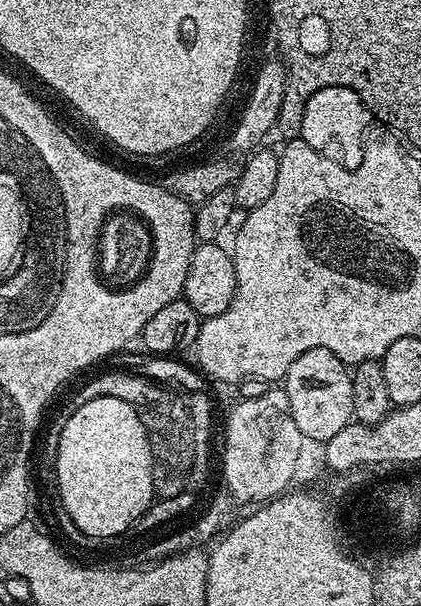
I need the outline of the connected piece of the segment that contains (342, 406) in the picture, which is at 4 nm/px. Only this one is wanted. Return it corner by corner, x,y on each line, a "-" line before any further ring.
310,349
290,365
285,373
282,386
290,401
290,413
294,417
294,425
298,425
301,436
305,440
317,439
323,445
334,433
353,422
354,389
349,368
330,349

